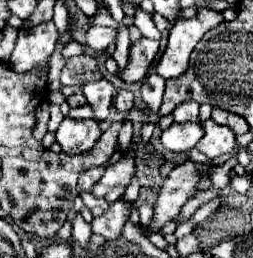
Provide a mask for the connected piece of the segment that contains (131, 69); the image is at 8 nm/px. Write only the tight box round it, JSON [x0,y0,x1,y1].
[116,37,158,83]

